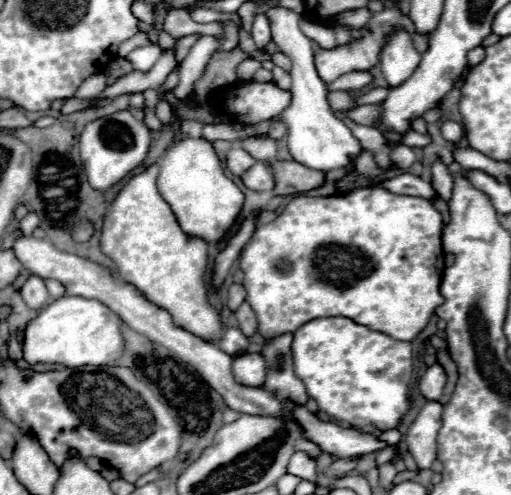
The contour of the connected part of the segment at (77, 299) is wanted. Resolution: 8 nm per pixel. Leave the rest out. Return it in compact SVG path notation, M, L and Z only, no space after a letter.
M62 296L44 306L36 318L32 318L24 330L22 356L34 364L62 364L66 368L104 366L112 364L120 356L124 340L120 336L120 318L98 300L82 296Z

